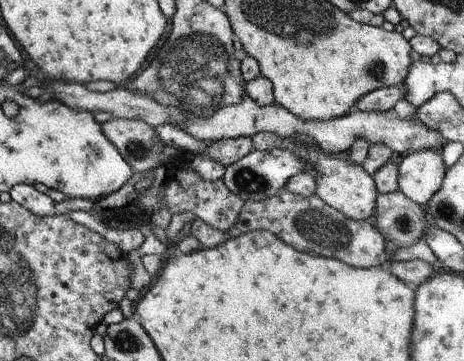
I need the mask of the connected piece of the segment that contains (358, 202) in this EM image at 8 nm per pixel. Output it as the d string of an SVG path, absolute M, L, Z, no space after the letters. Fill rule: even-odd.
M324 153L313 165L312 171L316 177L315 194L327 205L357 221L367 221L371 217L379 193L373 176L369 175L361 165L352 164L346 154L331 156Z

